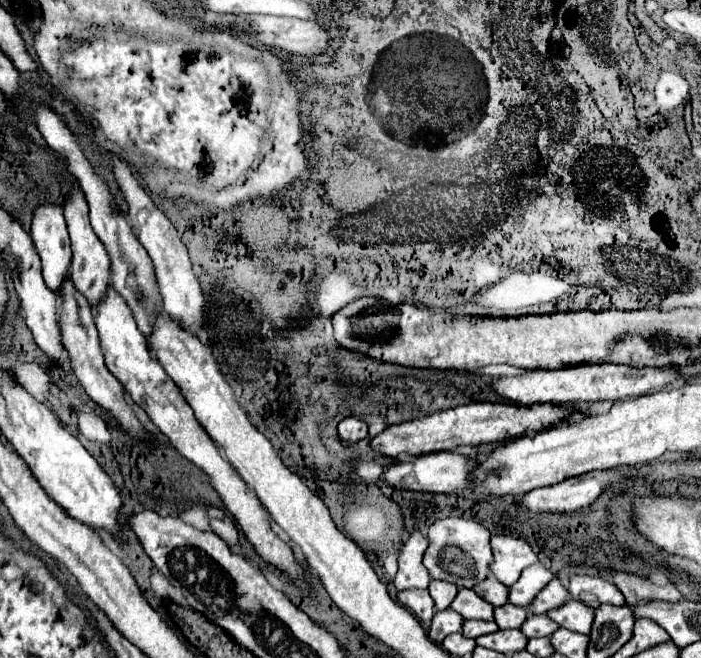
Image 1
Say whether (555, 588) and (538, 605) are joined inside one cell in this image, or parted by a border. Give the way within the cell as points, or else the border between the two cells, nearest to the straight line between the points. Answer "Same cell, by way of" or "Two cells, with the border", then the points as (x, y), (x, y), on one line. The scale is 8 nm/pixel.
Same cell, by way of (555, 601), (543, 606)

